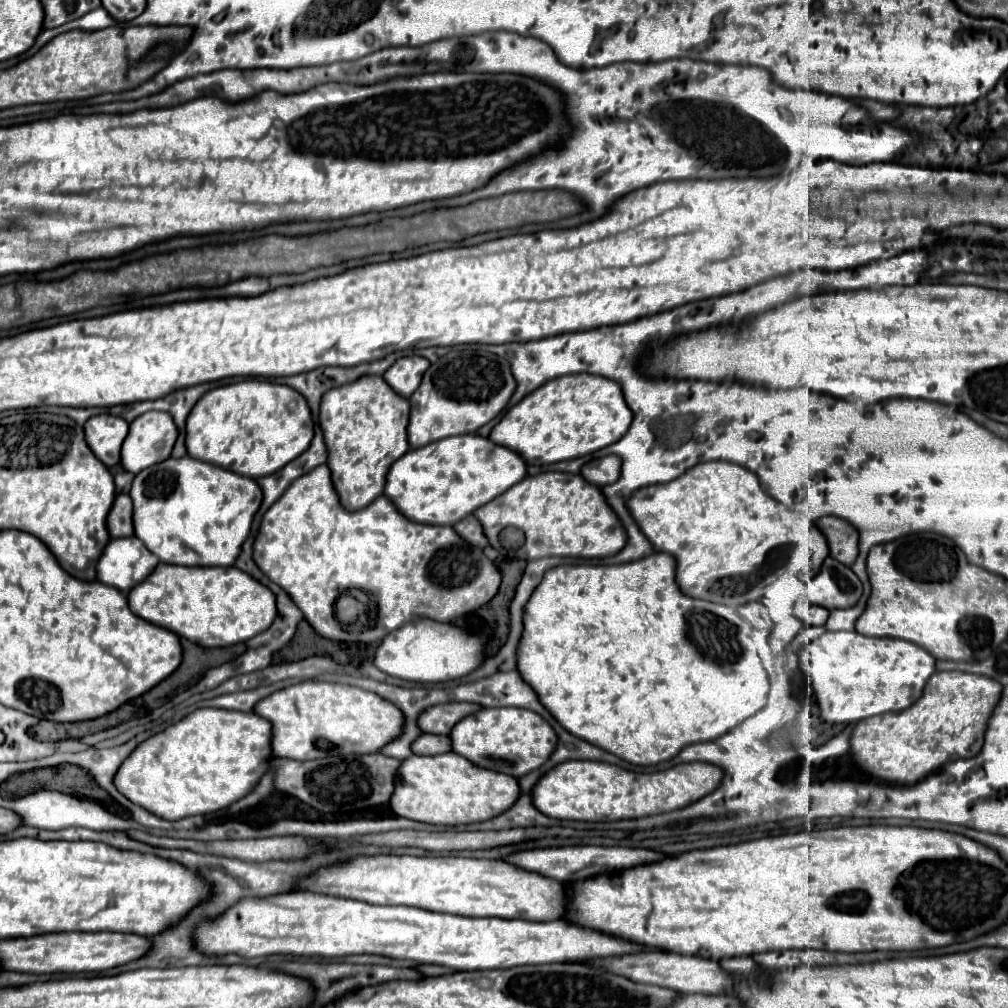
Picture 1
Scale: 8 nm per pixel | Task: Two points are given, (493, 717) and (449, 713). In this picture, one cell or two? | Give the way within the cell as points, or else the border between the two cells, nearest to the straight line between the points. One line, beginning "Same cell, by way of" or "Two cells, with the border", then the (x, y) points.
Two cells, with the border (450, 735), (456, 724), (459, 724), (466, 716), (471, 716), (483, 710), (483, 707)

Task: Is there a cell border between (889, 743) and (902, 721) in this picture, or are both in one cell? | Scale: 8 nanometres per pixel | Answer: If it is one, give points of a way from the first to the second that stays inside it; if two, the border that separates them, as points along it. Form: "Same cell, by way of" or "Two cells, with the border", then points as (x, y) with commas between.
Same cell, by way of (892, 732)

